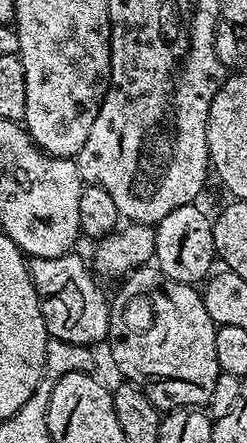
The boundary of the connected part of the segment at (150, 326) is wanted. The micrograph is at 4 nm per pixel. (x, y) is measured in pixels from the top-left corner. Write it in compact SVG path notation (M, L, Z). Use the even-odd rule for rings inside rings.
M154 265L138 266L130 274L122 279L119 291L116 292L115 298L110 299L111 319L105 339L106 345L111 345L111 358L115 361L115 366L124 374L126 381L130 385L138 386L142 389L143 395L153 403L160 411L178 410L180 408L203 408L206 407L209 396L213 392L213 384L217 384L220 376L219 365L217 364L217 344L215 343L215 332L217 324L209 316L209 312L203 303L202 293L194 285L185 282L175 282L172 278L167 278Z

